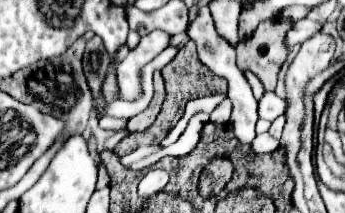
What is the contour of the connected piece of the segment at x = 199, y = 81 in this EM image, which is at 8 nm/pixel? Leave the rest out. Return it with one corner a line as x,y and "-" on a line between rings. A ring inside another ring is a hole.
189,42
183,50
179,50
179,54
163,68
163,78
165,78
165,88
167,88
167,98
163,102
163,108
161,108
161,112
151,128
147,128
145,132
137,132
137,134
129,136
133,148
137,148
141,144
153,144
153,142
159,144
169,134
169,130
179,122
179,118
183,116
187,100
199,98
199,96
209,96
215,92
227,92
227,80
219,78
217,74
211,74
211,70
207,70
207,66
201,64
201,60
197,56
195,42

